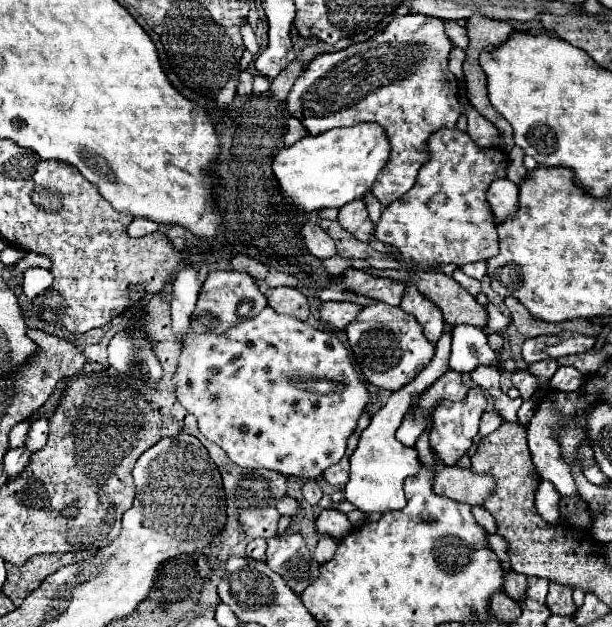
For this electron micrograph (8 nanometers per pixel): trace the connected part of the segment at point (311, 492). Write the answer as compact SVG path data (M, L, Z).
M305 482L303 484L303 498L311 504L311 506L315 506L315 504L319 504L319 500L321 500L321 488L317 486L317 482Z

